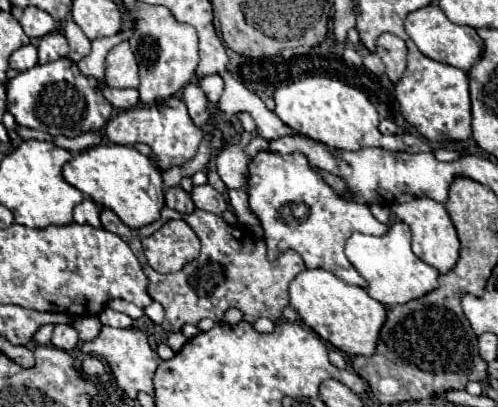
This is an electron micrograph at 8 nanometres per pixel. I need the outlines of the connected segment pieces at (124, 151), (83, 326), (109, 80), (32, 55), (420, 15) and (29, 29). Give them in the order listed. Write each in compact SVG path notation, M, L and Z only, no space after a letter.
M114 143L90 147L64 165L62 177L66 183L88 195L96 205L114 211L120 221L132 229L140 229L160 219L160 211L164 207L162 173L148 157L132 147Z
M78 317L78 319L74 319L72 325L78 331L80 339L94 339L100 333L100 327L102 327L98 317Z
M128 41L116 45L106 55L106 85L120 89L138 87L138 65Z
M32 43L26 45L26 47L20 47L10 57L10 67L12 69L18 69L18 71L32 69L36 63L38 63L38 55L36 55L36 47Z
M428 5L420 11L414 11L412 15L408 15L404 25L406 25L406 33L416 43L420 53L432 61L446 63L446 65L468 71L482 55L482 39L478 37L476 29L452 23L438 5Z
M32 5L24 9L24 13L20 17L20 25L30 39L40 39L58 29L58 23L52 19L50 13L46 13L44 9L32 7Z

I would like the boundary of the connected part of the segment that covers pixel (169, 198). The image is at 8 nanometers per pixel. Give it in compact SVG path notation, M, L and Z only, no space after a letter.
M170 187L166 189L166 205L170 209L176 209L178 213L192 213L196 207L190 199L190 193L186 193L180 187Z

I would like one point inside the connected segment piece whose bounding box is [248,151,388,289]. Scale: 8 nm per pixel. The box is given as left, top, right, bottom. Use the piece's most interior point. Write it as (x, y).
(299, 211)

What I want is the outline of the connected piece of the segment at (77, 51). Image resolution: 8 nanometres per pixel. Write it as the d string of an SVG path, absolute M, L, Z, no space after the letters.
M68 19L66 25L64 25L64 37L68 39L68 45L70 45L70 59L74 63L78 63L80 59L84 59L90 51L90 39L82 33L82 29L72 21Z

